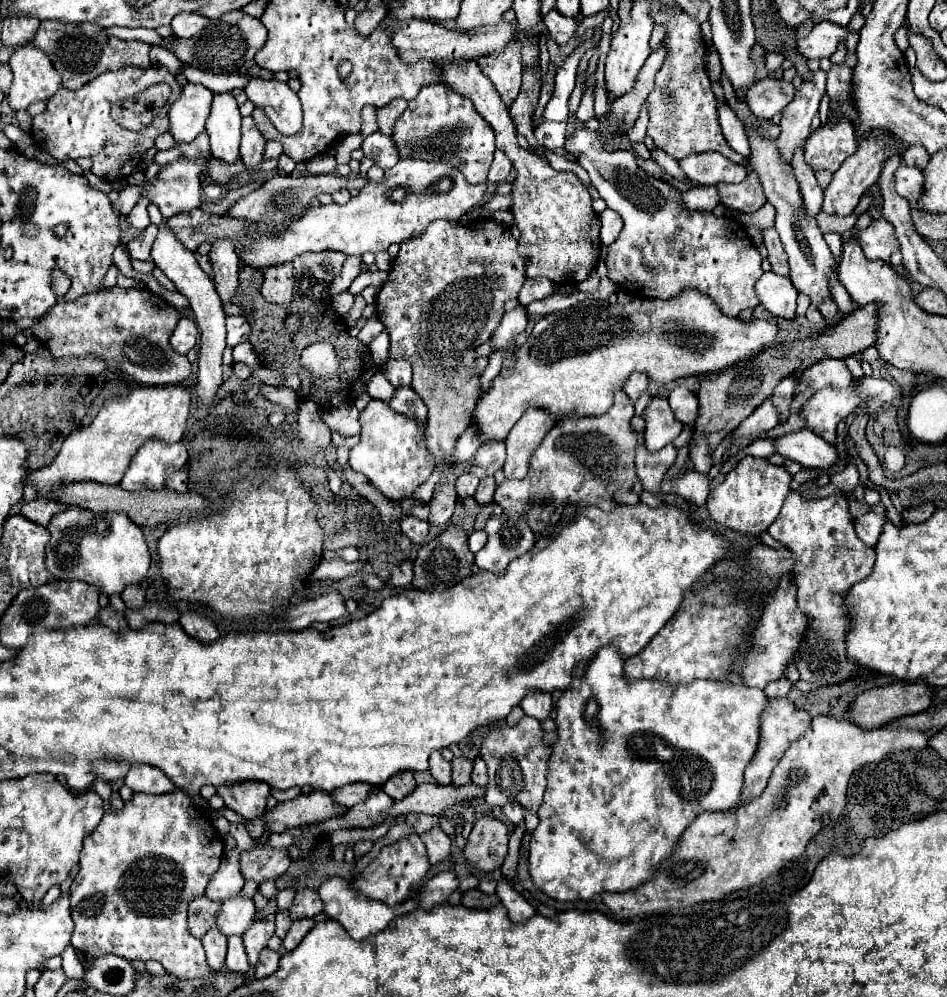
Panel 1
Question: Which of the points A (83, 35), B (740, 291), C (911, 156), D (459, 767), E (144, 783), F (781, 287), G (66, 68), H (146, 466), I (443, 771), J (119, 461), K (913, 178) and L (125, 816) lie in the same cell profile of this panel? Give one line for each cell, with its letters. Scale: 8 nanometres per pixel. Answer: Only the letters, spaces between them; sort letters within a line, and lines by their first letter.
A G
B
C
D
E
F
H
I
J
K
L

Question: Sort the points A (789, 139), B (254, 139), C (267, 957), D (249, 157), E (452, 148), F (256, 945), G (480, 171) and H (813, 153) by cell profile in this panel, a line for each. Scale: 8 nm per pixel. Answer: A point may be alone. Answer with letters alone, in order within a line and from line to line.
A
B D
C
E G
F
H

